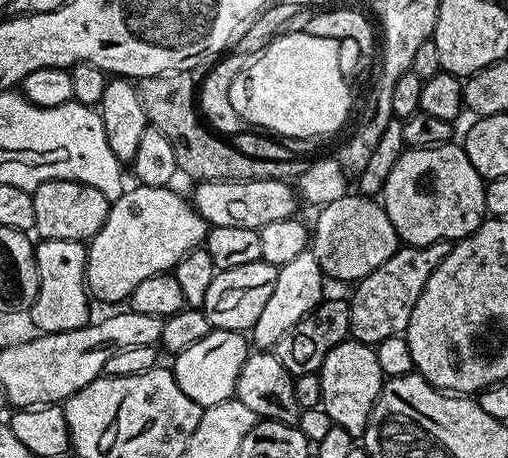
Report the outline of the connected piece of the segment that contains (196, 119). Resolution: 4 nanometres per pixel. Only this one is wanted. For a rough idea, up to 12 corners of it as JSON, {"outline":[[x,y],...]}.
{"outline":[[166,71],[137,84],[149,126],[174,142],[194,181],[293,180],[303,160],[258,129],[219,137],[196,79]]}

